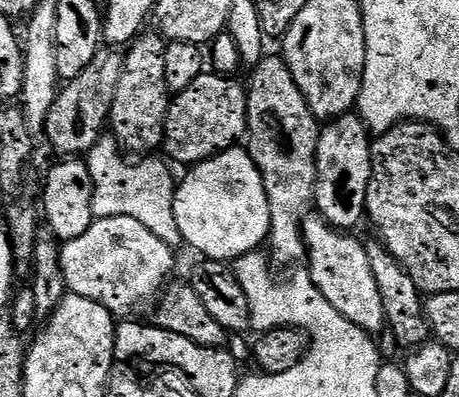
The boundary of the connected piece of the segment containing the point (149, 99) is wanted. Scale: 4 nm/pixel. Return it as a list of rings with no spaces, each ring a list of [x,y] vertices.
[[[150,30],[125,49],[120,82],[116,82],[116,98],[112,98],[108,128],[117,140],[119,148],[127,153],[154,154],[161,149],[166,115],[172,99],[168,82],[164,82],[166,46],[167,41],[163,40],[157,31]]]

